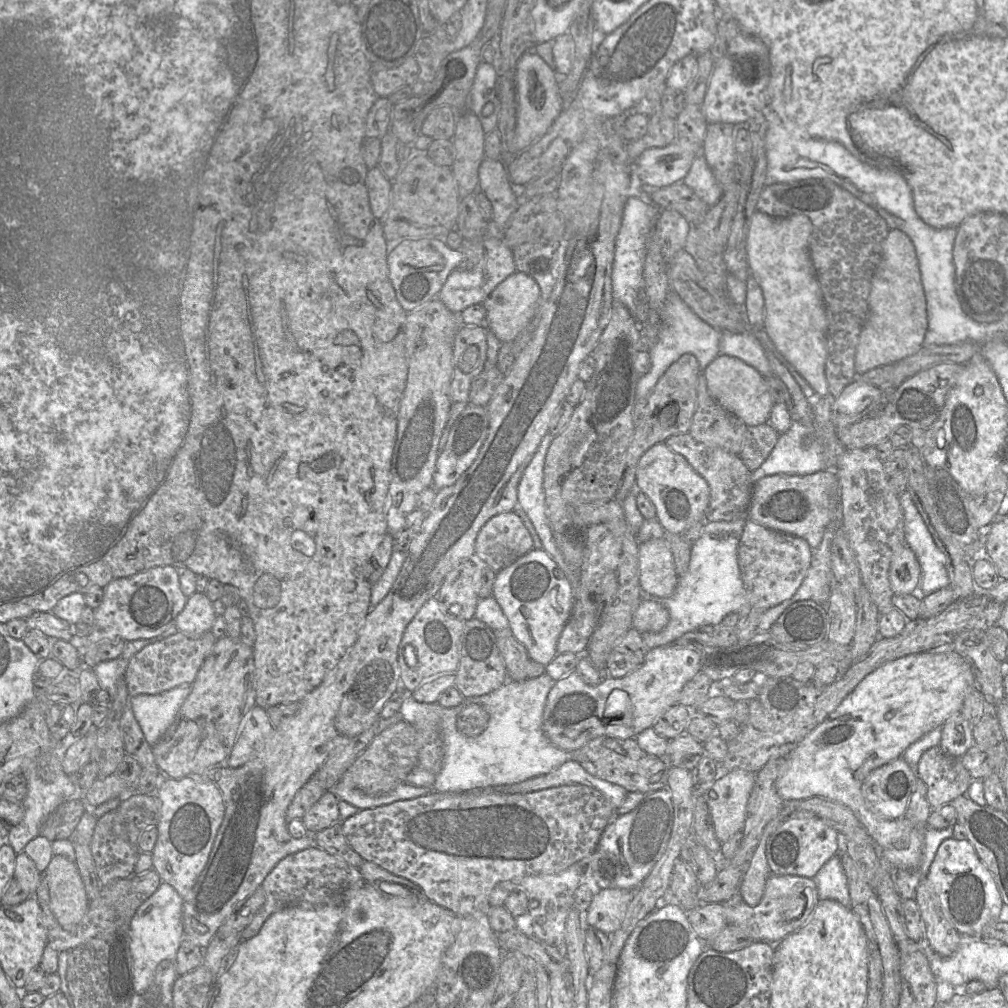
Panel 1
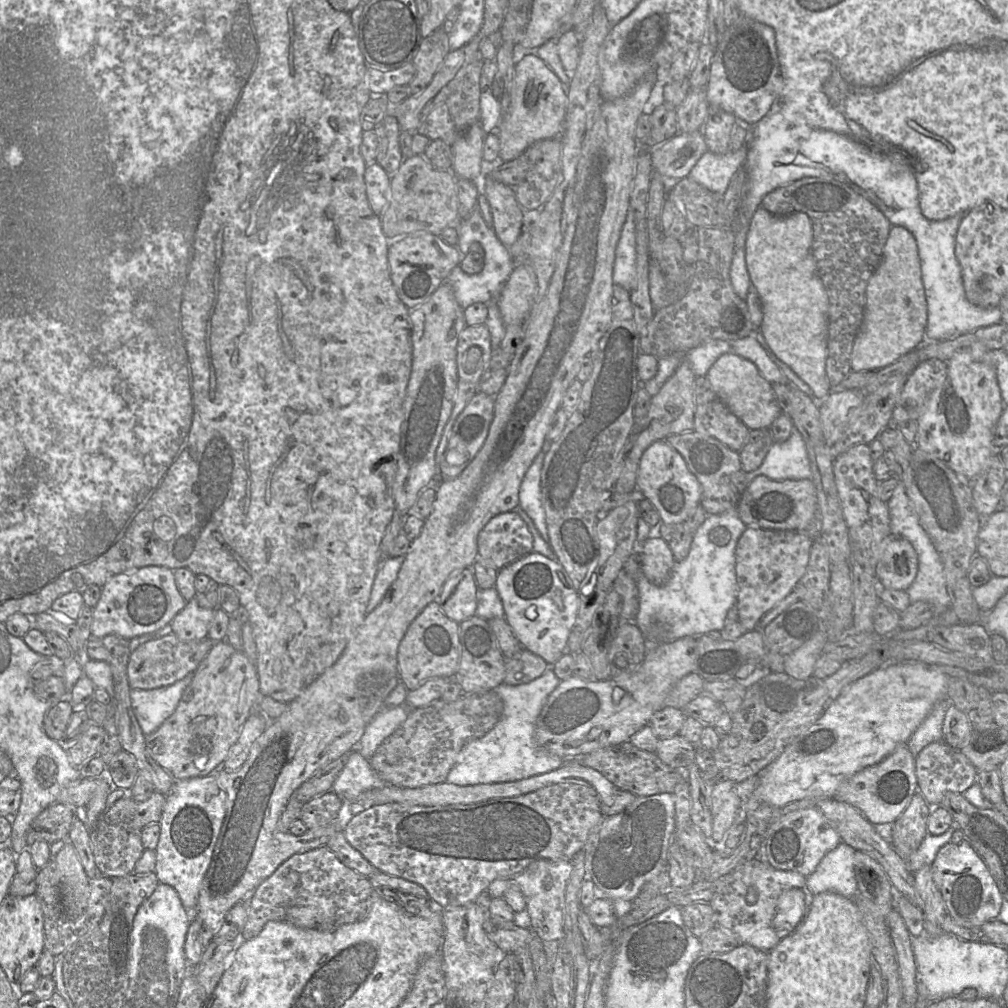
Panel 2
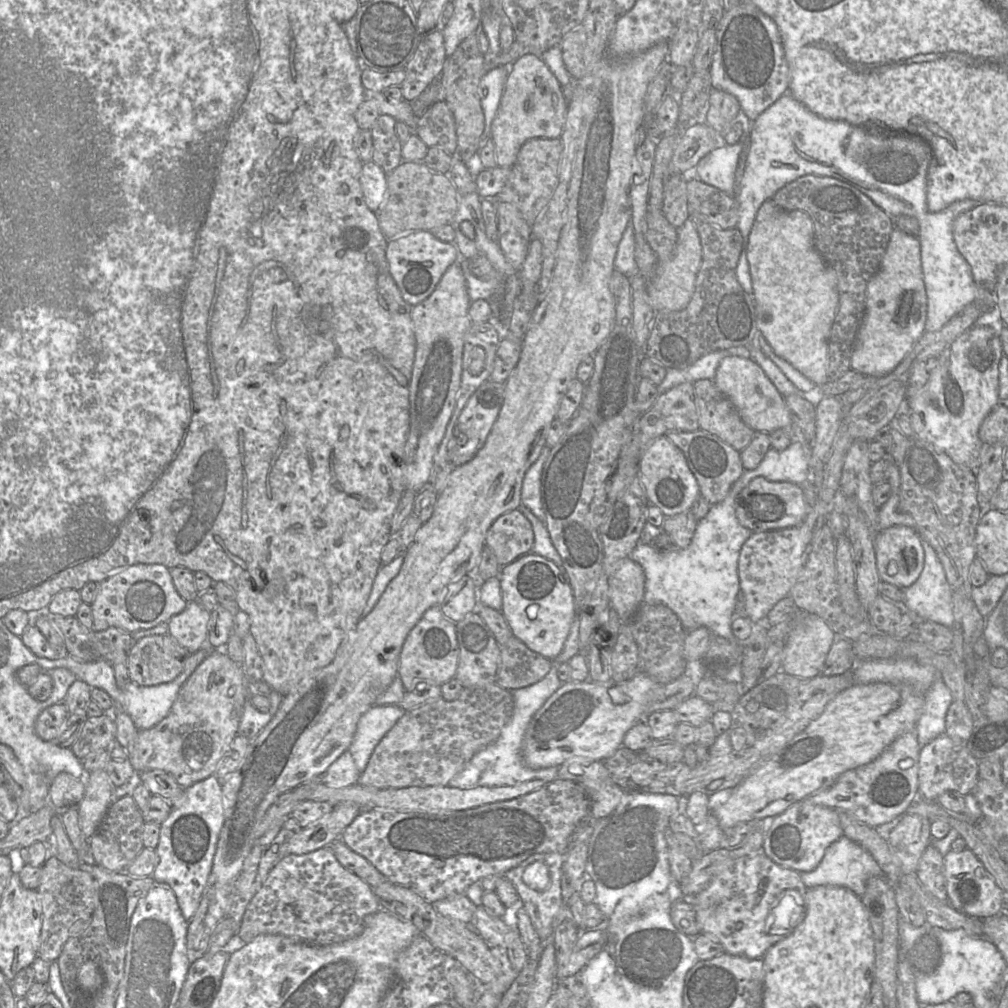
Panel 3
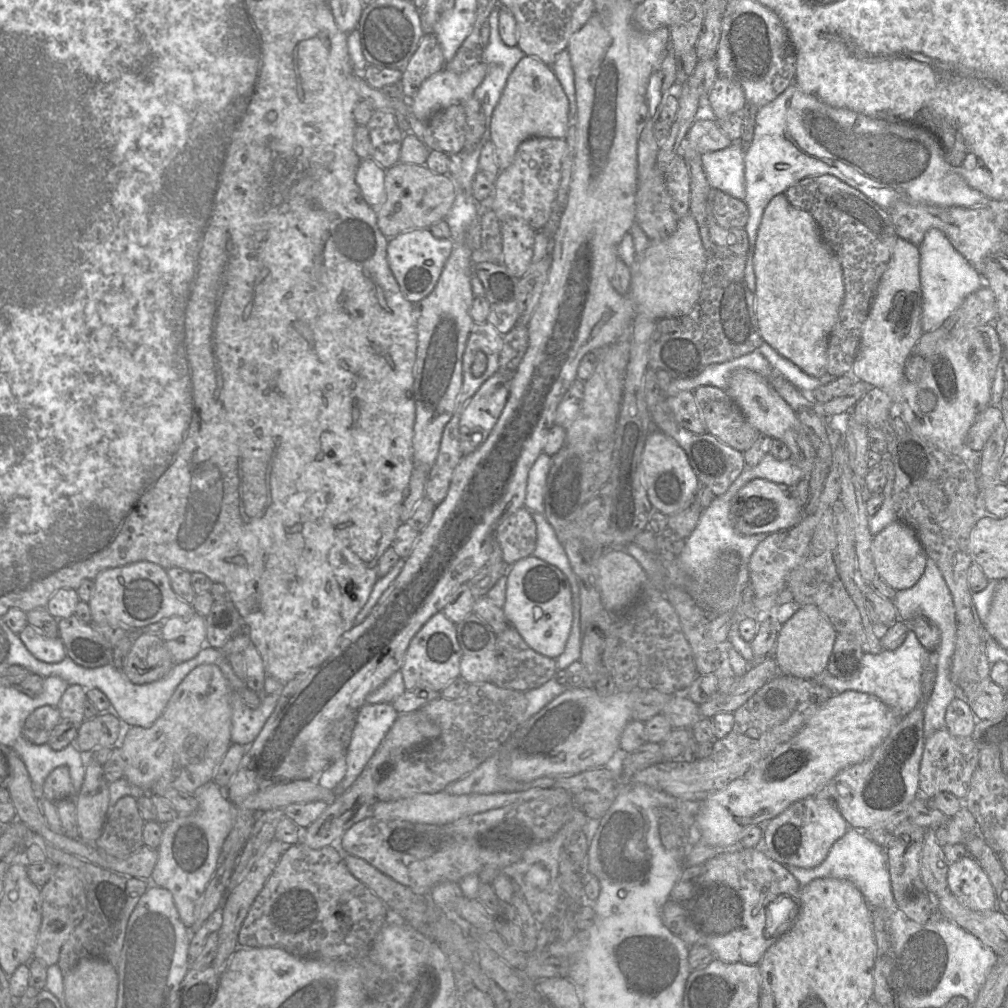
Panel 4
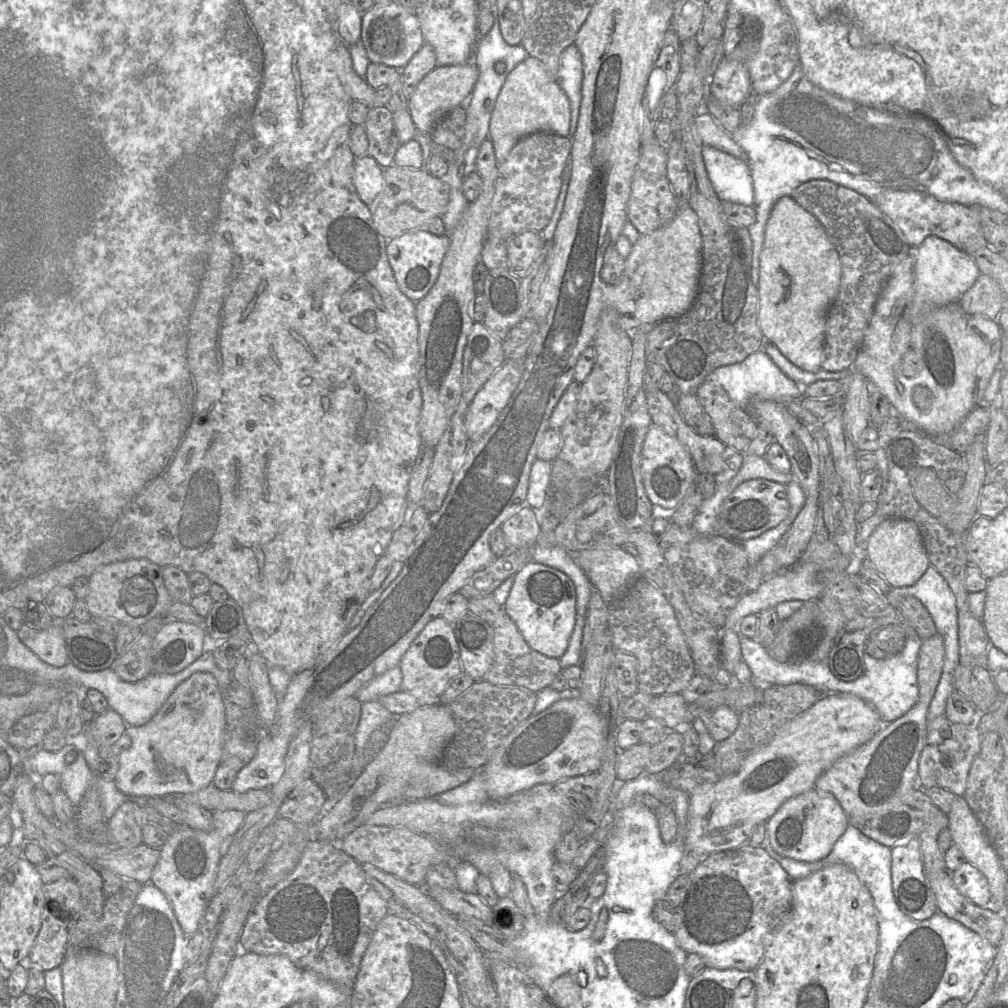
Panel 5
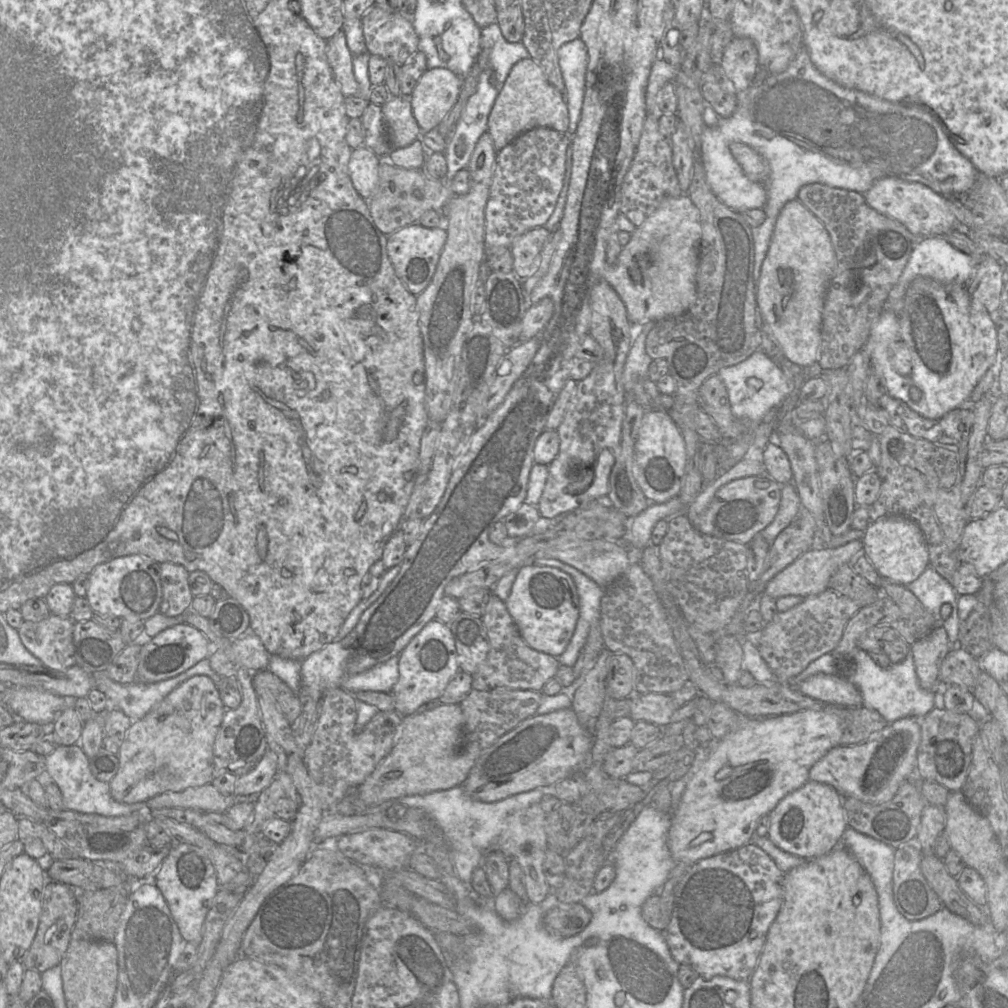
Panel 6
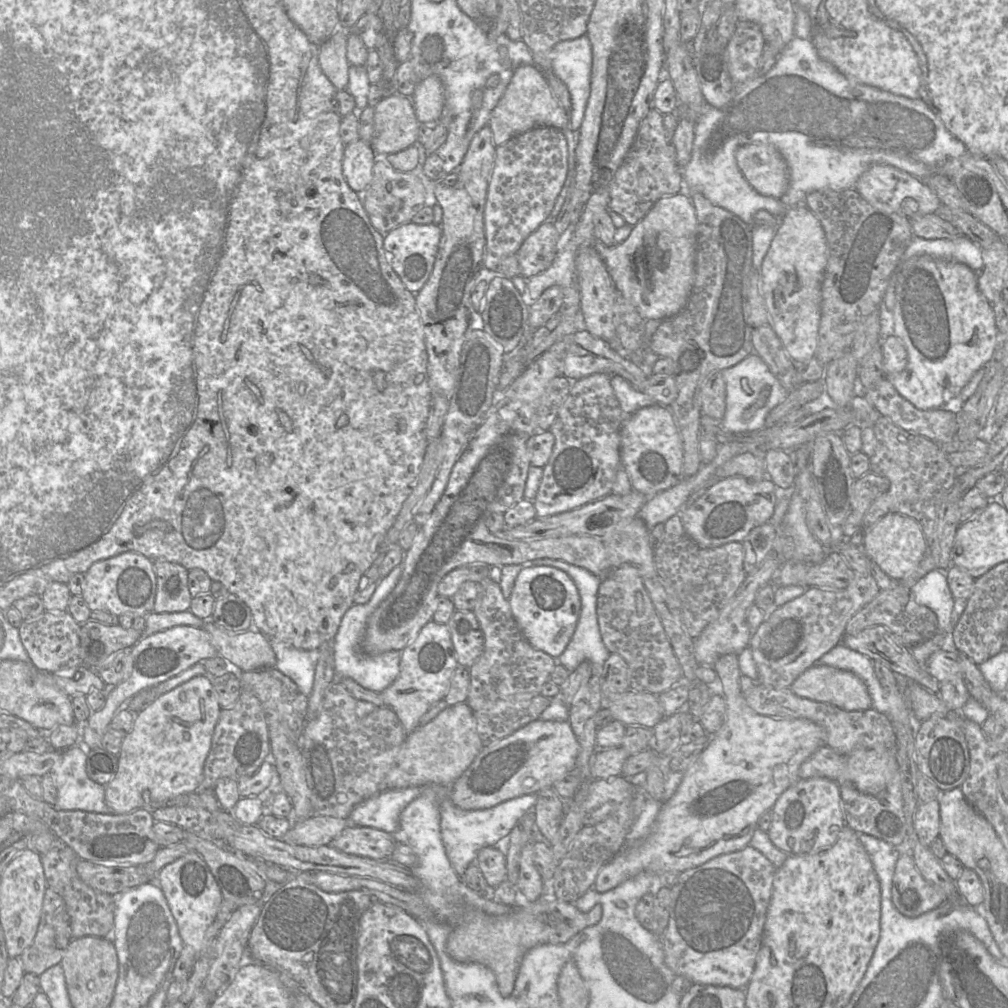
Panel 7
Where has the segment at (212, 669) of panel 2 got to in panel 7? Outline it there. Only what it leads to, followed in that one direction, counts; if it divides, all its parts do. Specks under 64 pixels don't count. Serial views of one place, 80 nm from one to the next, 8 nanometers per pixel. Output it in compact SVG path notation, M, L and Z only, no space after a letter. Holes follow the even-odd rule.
M203 675L195 676L162 694L134 715L133 728L123 738L118 754L118 770L105 786L105 802L113 814L126 814L145 809L152 813L152 804L162 804L182 794L197 790L204 778L204 763L209 754L221 707L218 694Z

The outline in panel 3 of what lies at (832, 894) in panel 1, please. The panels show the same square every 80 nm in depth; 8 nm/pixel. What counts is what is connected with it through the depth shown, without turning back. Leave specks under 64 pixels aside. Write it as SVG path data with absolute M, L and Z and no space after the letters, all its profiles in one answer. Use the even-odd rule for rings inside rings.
M842 836L827 850L820 864L810 872L799 872L804 885L810 889L820 885L842 886L861 897L865 892L868 878L884 876L884 873L872 855L846 836Z

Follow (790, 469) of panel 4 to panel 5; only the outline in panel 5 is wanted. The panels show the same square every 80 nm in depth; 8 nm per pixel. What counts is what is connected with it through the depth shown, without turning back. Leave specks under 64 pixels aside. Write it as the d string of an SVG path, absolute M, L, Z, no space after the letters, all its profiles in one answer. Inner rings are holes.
M745 455L743 459L742 466L738 473L733 477L733 479L725 485L718 487L725 487L731 489L730 494L743 482L751 479L767 479L783 485L787 485L791 481L795 480L792 473L782 473L773 467L767 462L764 456L755 456L755 455Z

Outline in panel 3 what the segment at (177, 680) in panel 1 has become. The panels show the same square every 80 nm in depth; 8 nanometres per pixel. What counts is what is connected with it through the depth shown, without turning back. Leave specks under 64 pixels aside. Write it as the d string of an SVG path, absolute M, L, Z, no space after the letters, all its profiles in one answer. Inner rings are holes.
M169 634L143 637L128 652L129 678L139 686L170 682L181 673L189 654Z

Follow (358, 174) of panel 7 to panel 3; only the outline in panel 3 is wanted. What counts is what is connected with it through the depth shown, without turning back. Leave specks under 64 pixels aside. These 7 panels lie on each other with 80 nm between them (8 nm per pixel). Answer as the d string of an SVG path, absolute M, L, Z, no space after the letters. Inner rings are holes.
M374 161L363 162L360 184L366 205L378 213L387 194L387 174Z

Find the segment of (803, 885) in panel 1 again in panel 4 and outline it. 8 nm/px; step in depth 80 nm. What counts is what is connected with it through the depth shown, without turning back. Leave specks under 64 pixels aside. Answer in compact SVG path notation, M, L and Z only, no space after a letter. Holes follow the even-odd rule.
M727 848L718 852L713 858L708 860L705 865L705 872L697 880L697 883L688 899L680 902L685 911L685 926L680 935L678 935L688 946L696 944L709 947L715 955L715 959L719 959L728 963L744 963L748 965L759 965L763 955L767 949L775 943L781 935L789 929L799 912L800 893L802 886L796 878L789 872L787 867L777 861L771 859L764 849L742 848Z

